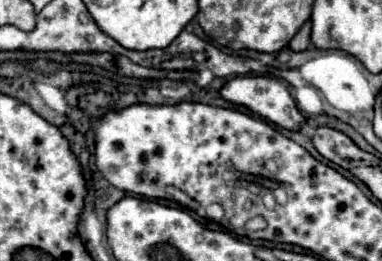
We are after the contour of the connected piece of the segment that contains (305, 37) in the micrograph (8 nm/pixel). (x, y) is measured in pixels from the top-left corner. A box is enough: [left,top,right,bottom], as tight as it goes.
[288,22,312,52]

